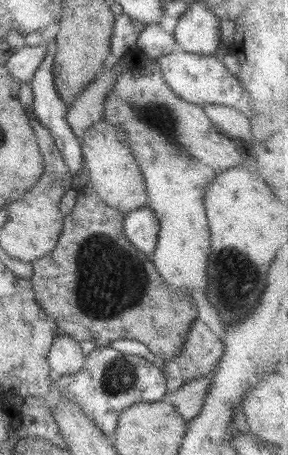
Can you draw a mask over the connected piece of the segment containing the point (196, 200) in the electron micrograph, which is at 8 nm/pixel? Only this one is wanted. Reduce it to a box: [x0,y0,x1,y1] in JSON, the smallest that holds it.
[103,47,242,294]

